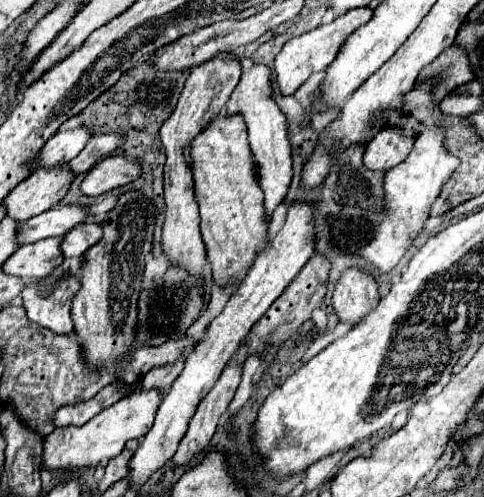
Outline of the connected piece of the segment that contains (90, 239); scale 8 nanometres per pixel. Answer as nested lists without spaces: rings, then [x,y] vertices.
[[[81,223],[63,235],[61,251],[63,257],[81,257],[91,245],[95,245],[103,237],[101,225],[97,223]]]

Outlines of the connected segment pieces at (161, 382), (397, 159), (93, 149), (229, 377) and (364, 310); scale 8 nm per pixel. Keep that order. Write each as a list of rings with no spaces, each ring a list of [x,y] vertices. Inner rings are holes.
[[[179,357],[179,361],[175,361],[173,365],[163,365],[163,367],[157,367],[157,369],[151,369],[143,379],[141,379],[141,387],[145,391],[149,389],[161,389],[161,391],[167,391],[171,387],[171,383],[179,377],[179,373],[183,371],[183,365],[185,365],[185,359]]]
[[[385,127],[381,129],[373,141],[365,147],[363,165],[369,171],[387,171],[399,165],[413,149],[415,137],[405,135],[401,127]]]
[[[107,133],[107,135],[95,135],[89,139],[89,143],[85,145],[85,149],[71,159],[69,167],[73,171],[73,175],[85,175],[101,157],[111,155],[117,147],[121,145],[121,137],[119,133]]]
[[[225,367],[215,387],[207,393],[207,397],[199,403],[187,435],[181,439],[181,445],[173,457],[173,463],[187,465],[199,451],[203,451],[211,437],[215,435],[215,429],[219,425],[219,419],[223,413],[227,413],[227,407],[237,391],[237,385],[241,381],[241,367]]]
[[[349,269],[341,275],[335,293],[333,293],[333,309],[339,321],[357,325],[367,313],[371,313],[379,303],[377,283],[373,275]]]

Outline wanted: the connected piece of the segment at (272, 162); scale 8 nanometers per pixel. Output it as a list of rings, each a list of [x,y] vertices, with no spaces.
[[[253,65],[249,71],[243,71],[241,83],[237,85],[237,89],[233,91],[227,103],[227,113],[241,113],[245,117],[247,131],[249,131],[249,145],[259,165],[259,185],[265,191],[267,217],[271,219],[275,207],[283,201],[291,183],[291,147],[287,141],[285,115],[271,99],[269,69],[265,65]]]

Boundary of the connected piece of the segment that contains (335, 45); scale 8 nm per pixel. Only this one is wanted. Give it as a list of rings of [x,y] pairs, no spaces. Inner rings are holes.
[[[357,7],[357,9],[349,9],[345,15],[335,17],[331,23],[321,25],[301,37],[293,37],[285,43],[283,51],[275,57],[275,73],[277,73],[277,83],[279,83],[279,91],[281,95],[293,95],[297,91],[297,87],[315,71],[323,71],[333,57],[337,55],[337,49],[341,47],[341,41],[345,41],[345,37],[349,33],[353,33],[353,29],[361,27],[365,21],[369,21],[371,9],[369,7]]]

